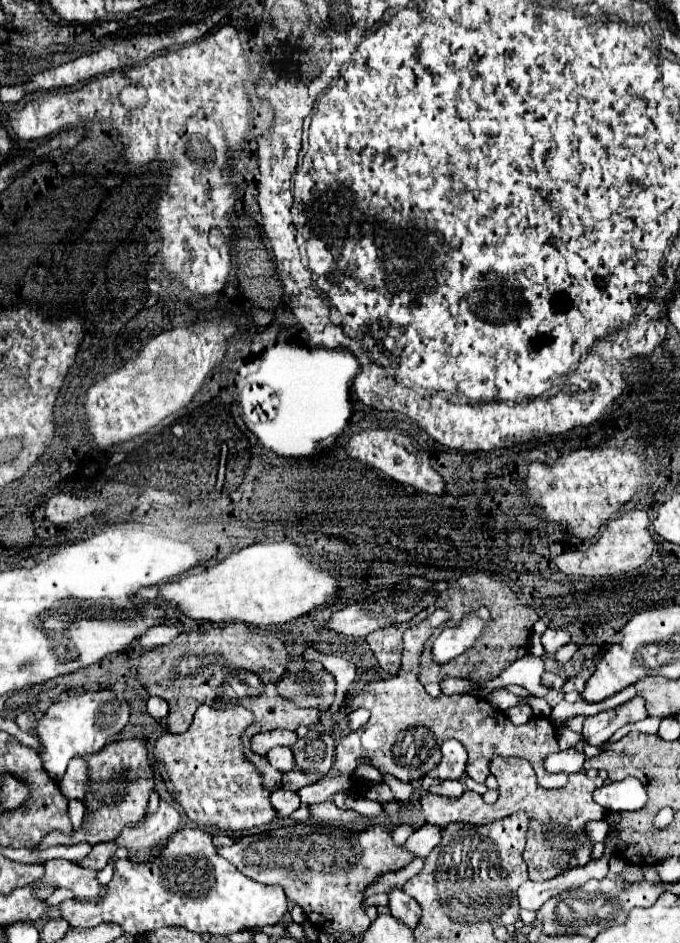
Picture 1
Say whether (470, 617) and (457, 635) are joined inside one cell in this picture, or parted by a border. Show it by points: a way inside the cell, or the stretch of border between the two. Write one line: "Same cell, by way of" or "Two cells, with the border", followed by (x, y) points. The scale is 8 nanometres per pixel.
Same cell, by way of (467, 629)

